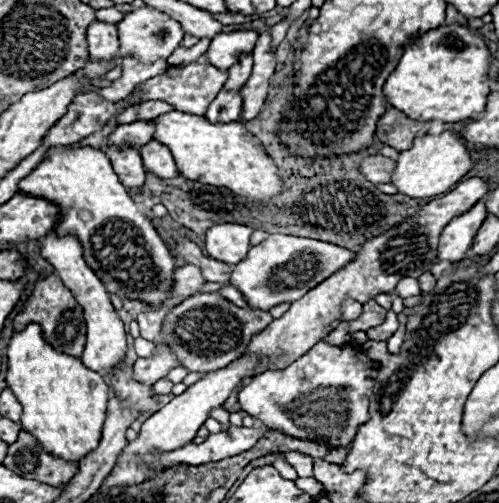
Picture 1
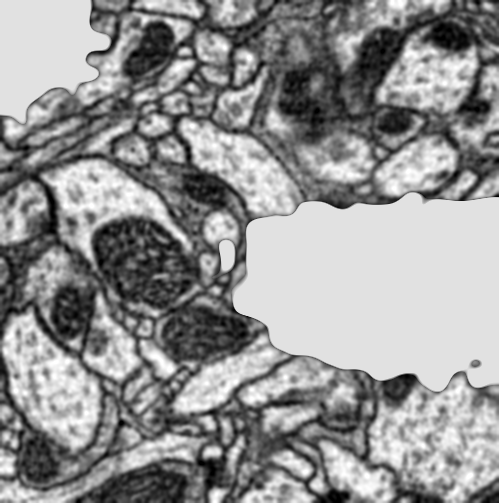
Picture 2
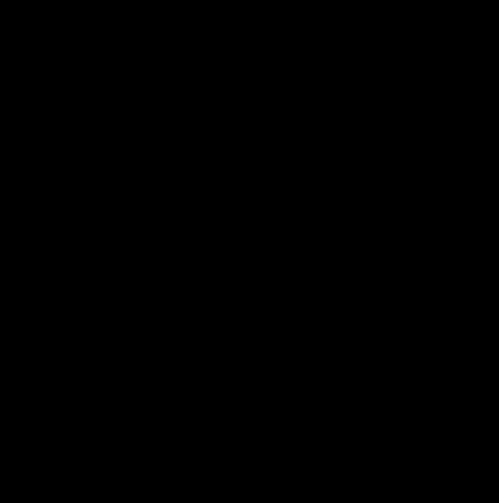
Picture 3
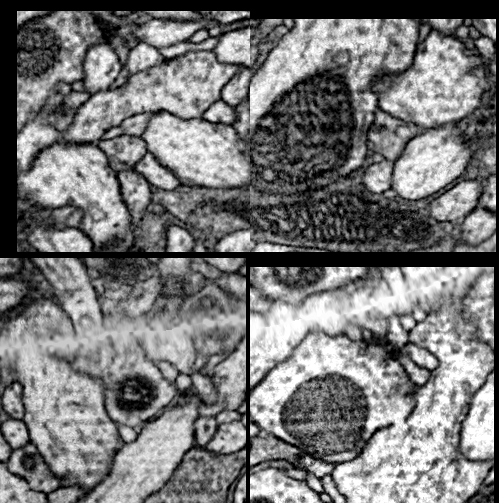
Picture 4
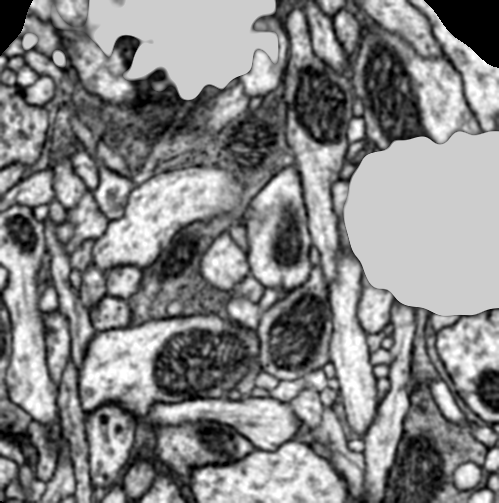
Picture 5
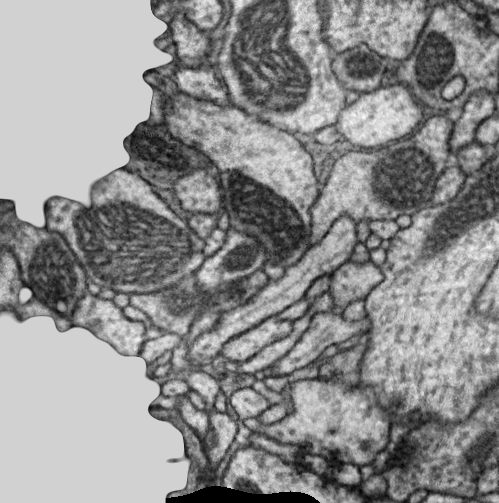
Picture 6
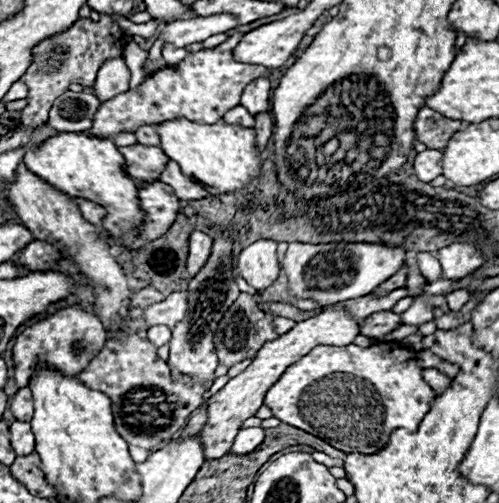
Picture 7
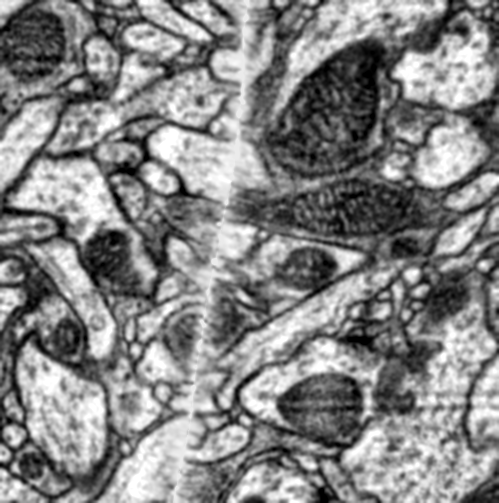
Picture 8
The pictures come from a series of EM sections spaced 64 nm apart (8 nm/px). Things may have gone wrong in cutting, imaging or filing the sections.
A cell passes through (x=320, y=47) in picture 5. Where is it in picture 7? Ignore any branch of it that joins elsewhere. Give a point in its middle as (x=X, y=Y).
(x=459, y=261)

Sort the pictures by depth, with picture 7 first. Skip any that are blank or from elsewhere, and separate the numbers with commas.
7, 4, 8, 1, 5, 2, 6

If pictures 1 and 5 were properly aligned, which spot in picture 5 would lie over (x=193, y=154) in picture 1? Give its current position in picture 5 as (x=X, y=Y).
(x=137, y=247)

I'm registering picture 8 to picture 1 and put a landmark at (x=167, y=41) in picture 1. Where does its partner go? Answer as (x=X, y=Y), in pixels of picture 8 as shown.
(x=166, y=53)

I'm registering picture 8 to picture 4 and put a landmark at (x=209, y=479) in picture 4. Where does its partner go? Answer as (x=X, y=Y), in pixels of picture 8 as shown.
(x=202, y=484)

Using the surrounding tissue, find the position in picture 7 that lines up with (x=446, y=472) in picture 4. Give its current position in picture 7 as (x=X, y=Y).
(x=453, y=486)

